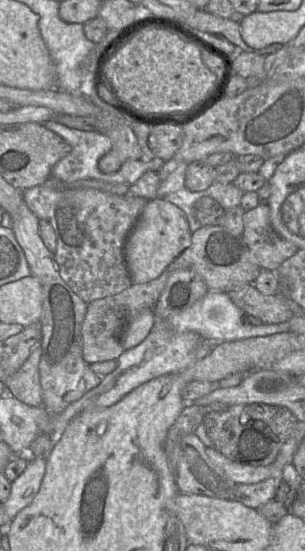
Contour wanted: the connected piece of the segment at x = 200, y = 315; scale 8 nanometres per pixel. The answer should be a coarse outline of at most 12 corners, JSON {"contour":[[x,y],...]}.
{"contour":[[208,291],[167,318],[179,333],[214,345],[289,332],[251,325],[227,293]]}

